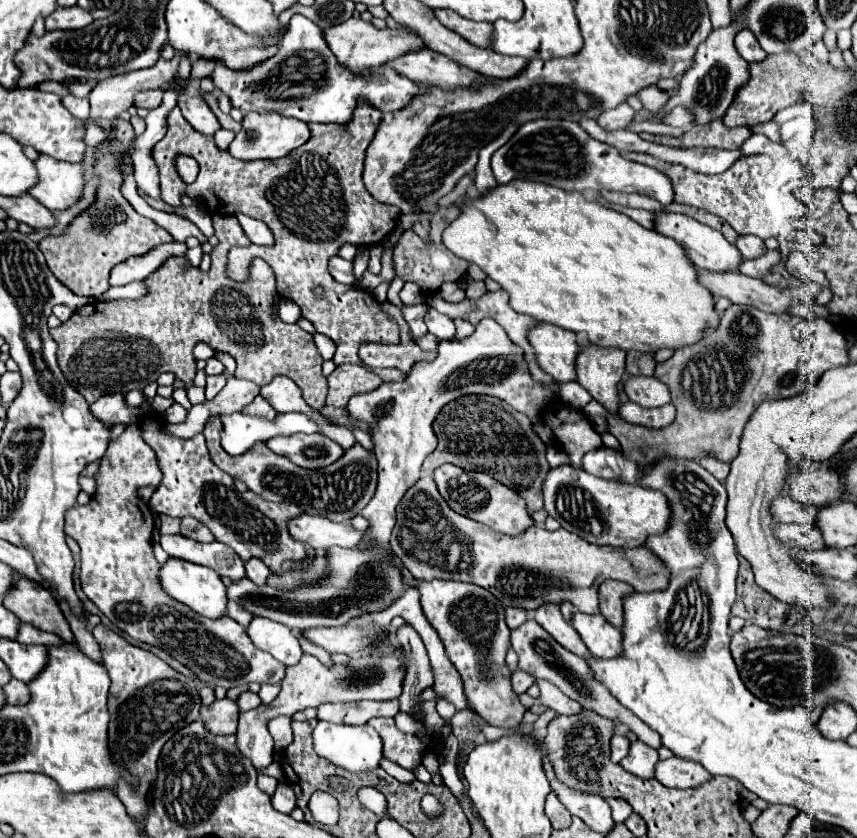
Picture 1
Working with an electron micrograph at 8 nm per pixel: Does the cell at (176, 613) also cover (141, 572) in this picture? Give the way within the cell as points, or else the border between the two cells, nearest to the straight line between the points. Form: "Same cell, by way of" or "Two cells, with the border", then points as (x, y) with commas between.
Same cell, by way of (172, 607)

